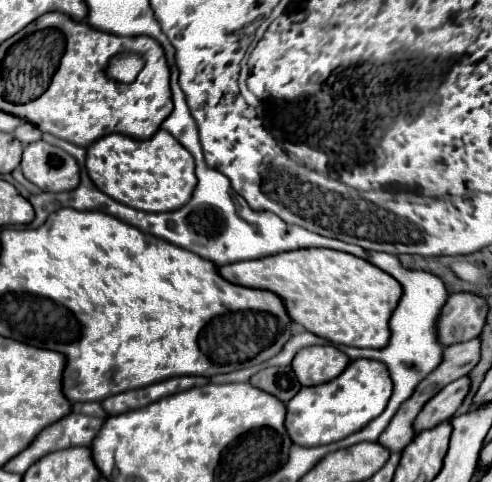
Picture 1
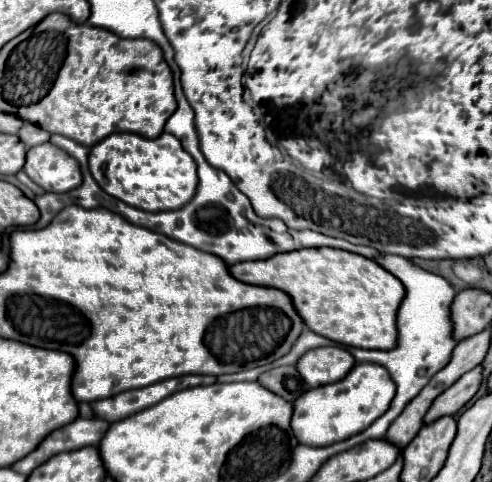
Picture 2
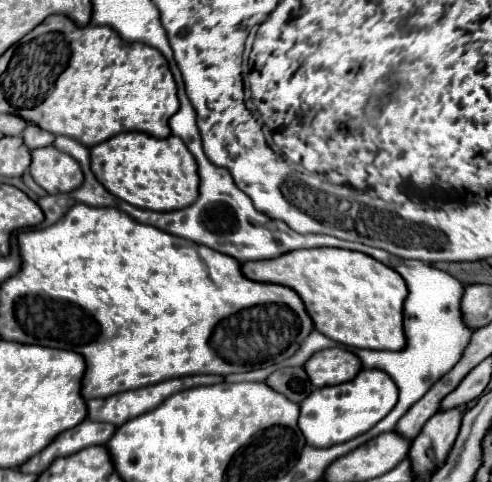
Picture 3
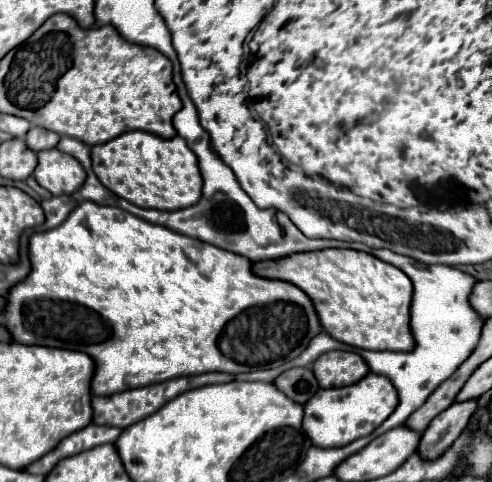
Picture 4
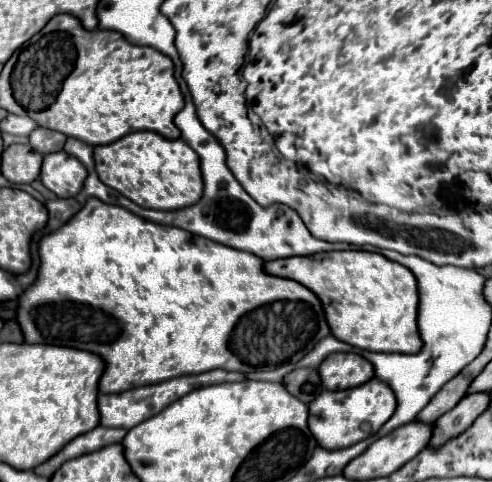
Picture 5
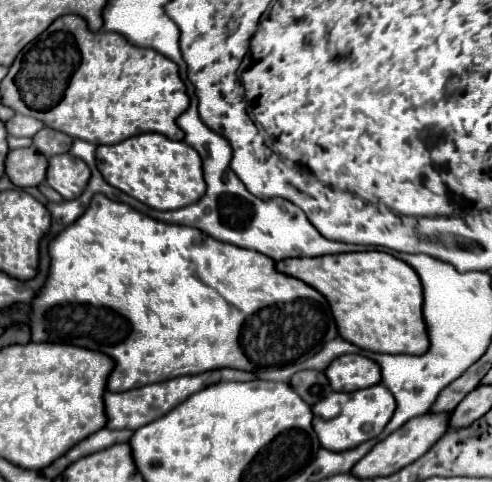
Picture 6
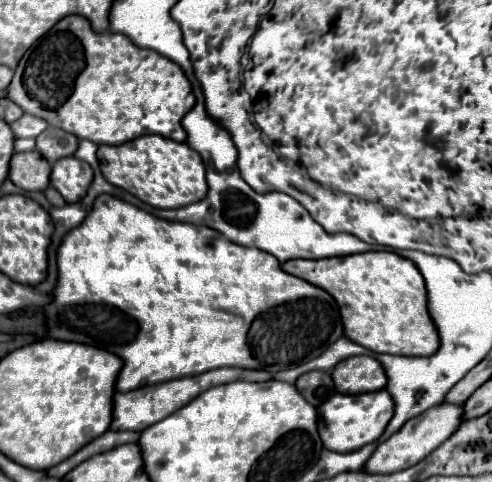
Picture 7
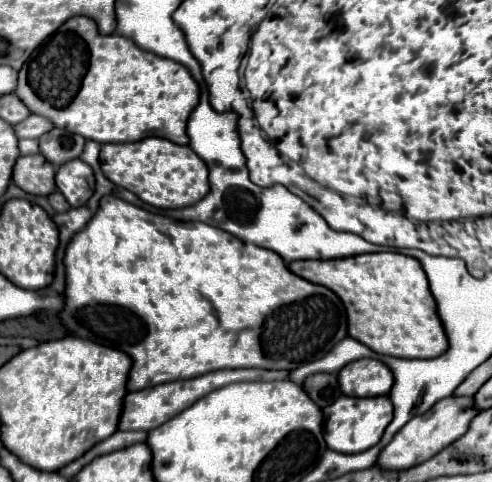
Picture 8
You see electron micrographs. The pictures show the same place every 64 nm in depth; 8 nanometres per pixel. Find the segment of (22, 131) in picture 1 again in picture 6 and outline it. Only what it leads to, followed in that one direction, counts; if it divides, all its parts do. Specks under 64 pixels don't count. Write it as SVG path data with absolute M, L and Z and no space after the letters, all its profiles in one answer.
M42 128L40 132L36 132L36 136L32 136L32 142L38 148L38 152L42 152L46 158L50 158L56 154L68 152L72 138L64 132L58 132L52 128Z

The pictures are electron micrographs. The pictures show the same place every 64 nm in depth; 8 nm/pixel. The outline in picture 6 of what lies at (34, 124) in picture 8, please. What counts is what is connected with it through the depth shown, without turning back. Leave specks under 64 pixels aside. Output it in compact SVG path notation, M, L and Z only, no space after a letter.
M14 114L12 120L8 120L4 126L10 136L34 136L40 128L44 128L40 120L32 116L22 116L22 114Z

